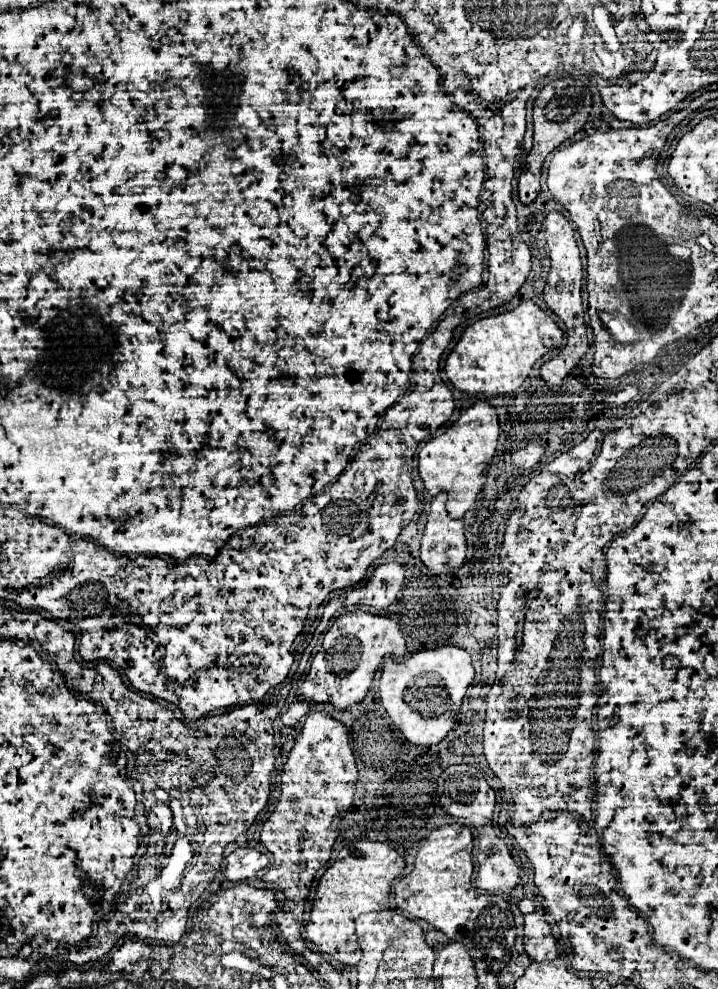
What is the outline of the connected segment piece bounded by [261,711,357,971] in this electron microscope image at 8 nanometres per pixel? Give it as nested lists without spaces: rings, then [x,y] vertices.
[[[323,711],[309,713],[297,743],[289,753],[281,779],[281,799],[261,831],[261,843],[273,853],[273,865],[263,873],[263,881],[277,885],[277,889],[285,893],[283,907],[275,915],[285,941],[295,953],[311,959],[309,963],[313,969],[321,971],[321,967],[325,967],[325,959],[305,945],[301,925],[311,883],[317,877],[317,871],[331,859],[331,849],[339,835],[339,823],[351,807],[355,793],[357,765],[349,747],[347,727]]]

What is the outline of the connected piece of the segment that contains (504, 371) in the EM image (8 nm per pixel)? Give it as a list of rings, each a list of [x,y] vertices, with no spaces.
[[[521,301],[513,311],[485,317],[469,325],[447,357],[445,373],[449,381],[467,395],[509,395],[523,385],[533,365],[543,355],[561,347],[561,341],[563,331],[559,325],[533,301]]]

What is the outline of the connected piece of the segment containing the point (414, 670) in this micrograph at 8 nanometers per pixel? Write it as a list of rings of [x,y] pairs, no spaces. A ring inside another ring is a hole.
[[[453,645],[423,649],[413,653],[407,661],[385,659],[379,681],[379,697],[387,713],[389,707],[397,713],[399,731],[407,737],[407,741],[415,745],[435,745],[451,731],[461,709],[461,699],[473,677],[475,671],[465,649]]]

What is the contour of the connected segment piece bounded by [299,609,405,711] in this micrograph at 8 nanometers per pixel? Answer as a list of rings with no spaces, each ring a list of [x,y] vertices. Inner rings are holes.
[[[351,611],[339,617],[323,637],[321,651],[315,655],[311,669],[301,683],[299,691],[309,705],[331,703],[335,709],[345,711],[361,703],[371,687],[373,673],[385,657],[401,659],[405,655],[405,639],[399,625],[385,615],[371,615],[365,611]]]

